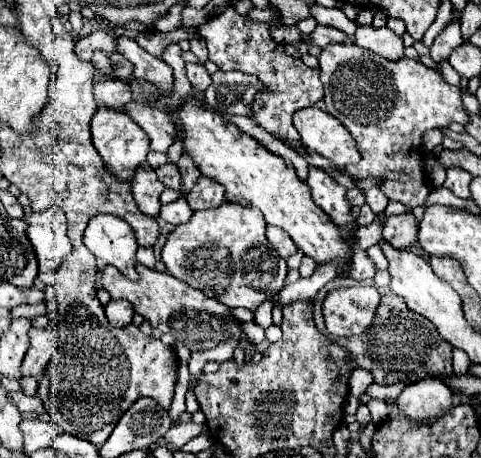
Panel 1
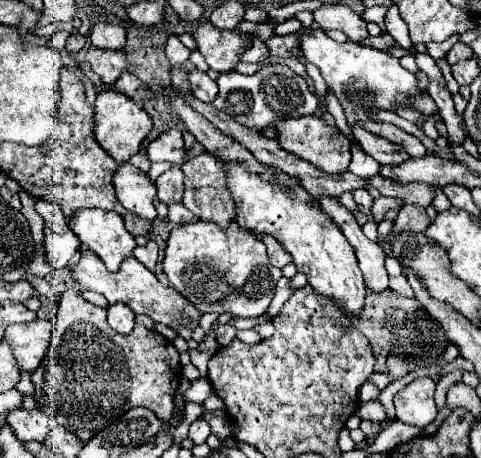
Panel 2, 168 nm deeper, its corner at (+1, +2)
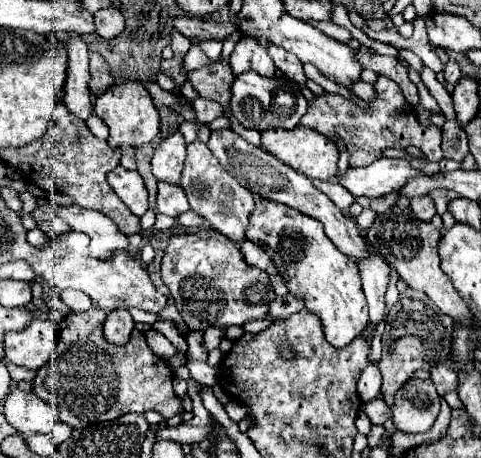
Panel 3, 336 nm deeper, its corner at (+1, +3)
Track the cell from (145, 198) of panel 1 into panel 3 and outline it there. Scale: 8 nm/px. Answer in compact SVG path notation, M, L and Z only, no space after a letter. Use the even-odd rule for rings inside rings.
M118 165L108 173L108 183L134 215L144 215L144 211L148 209L148 191L138 171L128 171Z

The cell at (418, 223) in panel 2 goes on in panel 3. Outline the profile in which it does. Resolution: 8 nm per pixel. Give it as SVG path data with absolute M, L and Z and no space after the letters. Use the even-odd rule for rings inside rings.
M422 195L422 197L412 197L410 199L410 209L414 211L414 215L426 223L430 223L430 219L434 217L436 209L434 209L434 203L428 195Z

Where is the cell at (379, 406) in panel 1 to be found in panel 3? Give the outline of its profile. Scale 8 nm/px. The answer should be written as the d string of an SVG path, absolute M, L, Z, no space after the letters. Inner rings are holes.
M372 399L364 403L364 413L370 417L374 425L382 425L384 419L388 419L388 407L384 407L382 399Z

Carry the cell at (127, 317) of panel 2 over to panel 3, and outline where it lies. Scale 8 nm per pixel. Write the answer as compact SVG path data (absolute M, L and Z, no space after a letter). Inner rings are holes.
M114 309L104 321L104 337L114 345L124 345L134 329L134 319L126 309Z

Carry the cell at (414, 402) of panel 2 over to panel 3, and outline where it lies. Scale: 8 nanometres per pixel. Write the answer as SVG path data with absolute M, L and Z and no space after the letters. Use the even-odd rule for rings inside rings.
M408 379L394 399L394 427L404 433L428 431L440 411L436 387L430 379Z

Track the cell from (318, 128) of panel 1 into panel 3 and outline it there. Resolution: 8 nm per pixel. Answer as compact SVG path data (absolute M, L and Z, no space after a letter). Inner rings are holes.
M294 127L294 129L268 129L262 131L262 147L276 155L282 163L292 165L298 173L310 179L334 179L338 175L338 147L332 143L330 137L308 129L308 127Z

